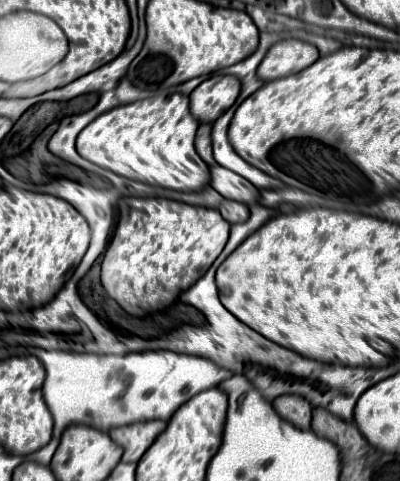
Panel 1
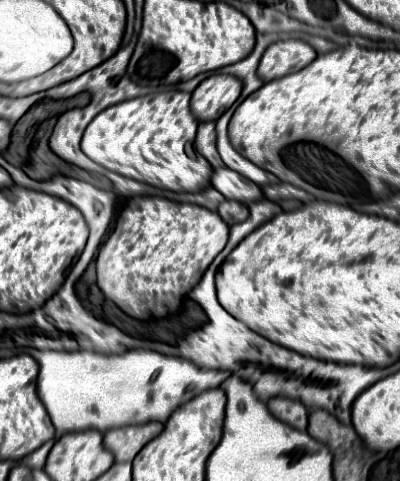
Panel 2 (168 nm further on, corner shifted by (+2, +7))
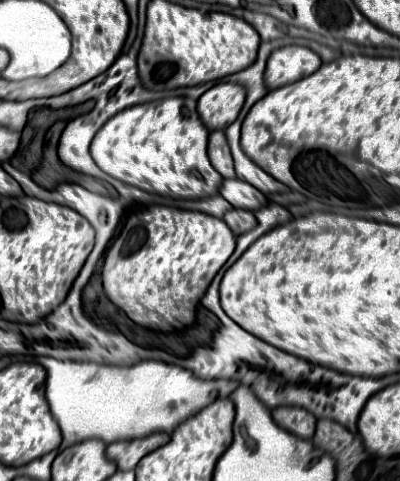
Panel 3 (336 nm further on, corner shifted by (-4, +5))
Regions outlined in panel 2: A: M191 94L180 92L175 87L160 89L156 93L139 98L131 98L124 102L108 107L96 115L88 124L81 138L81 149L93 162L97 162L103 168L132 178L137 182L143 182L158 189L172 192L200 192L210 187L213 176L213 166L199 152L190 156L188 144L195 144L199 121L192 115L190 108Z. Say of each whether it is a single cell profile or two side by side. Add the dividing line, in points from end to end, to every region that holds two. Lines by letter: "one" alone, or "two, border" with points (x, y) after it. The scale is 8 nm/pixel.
A: one

